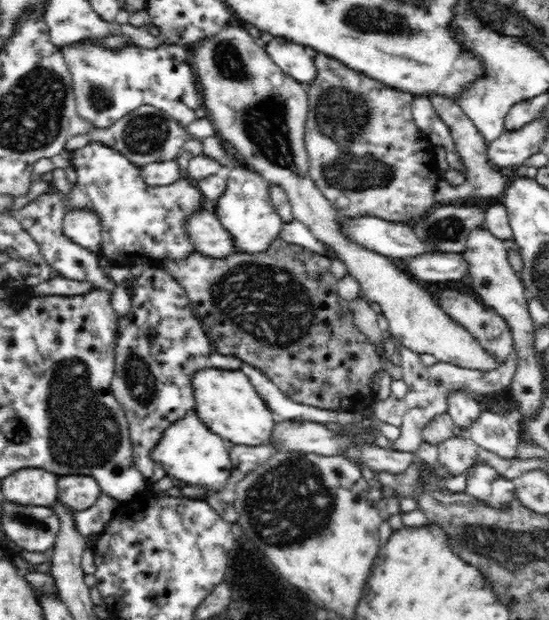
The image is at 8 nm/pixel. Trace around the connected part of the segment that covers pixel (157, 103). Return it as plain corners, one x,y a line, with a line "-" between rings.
72,43
62,46
61,52
69,66
79,113
90,119
95,127
107,128
141,105
151,105
169,113
169,116
183,127
197,120
195,109
201,107
201,95
197,93
195,77
191,73
192,57
189,57
189,51
183,49
183,46
161,43
154,48
144,48
131,43
119,51
112,51
100,45

